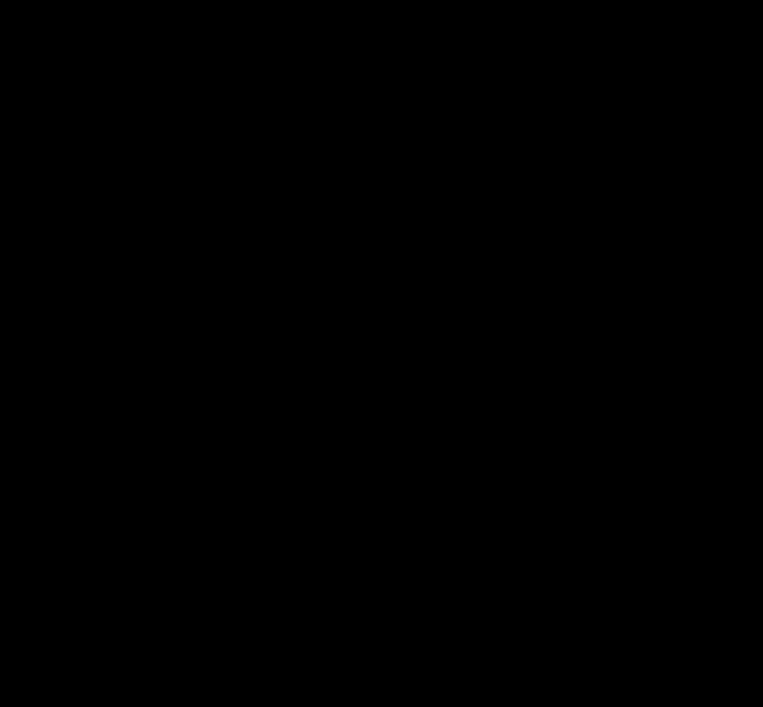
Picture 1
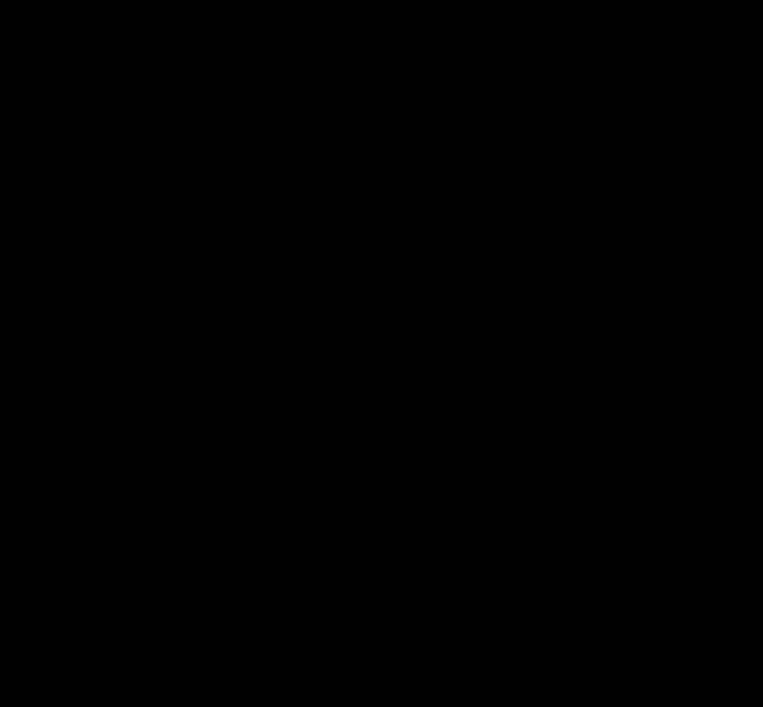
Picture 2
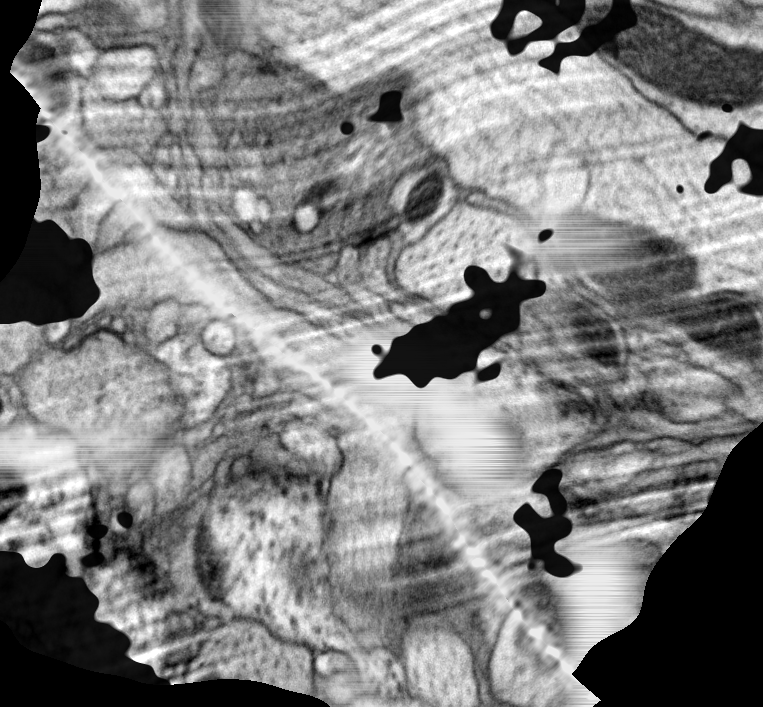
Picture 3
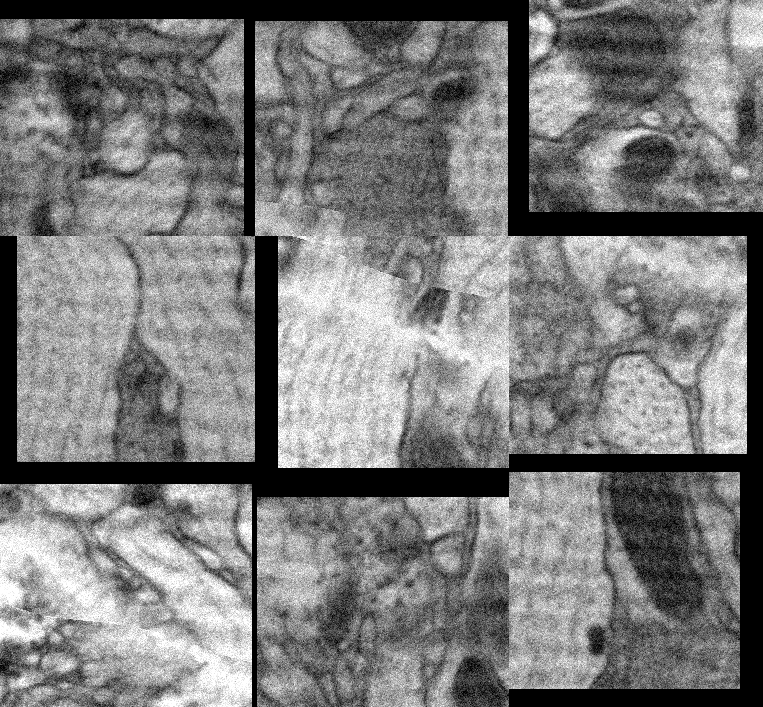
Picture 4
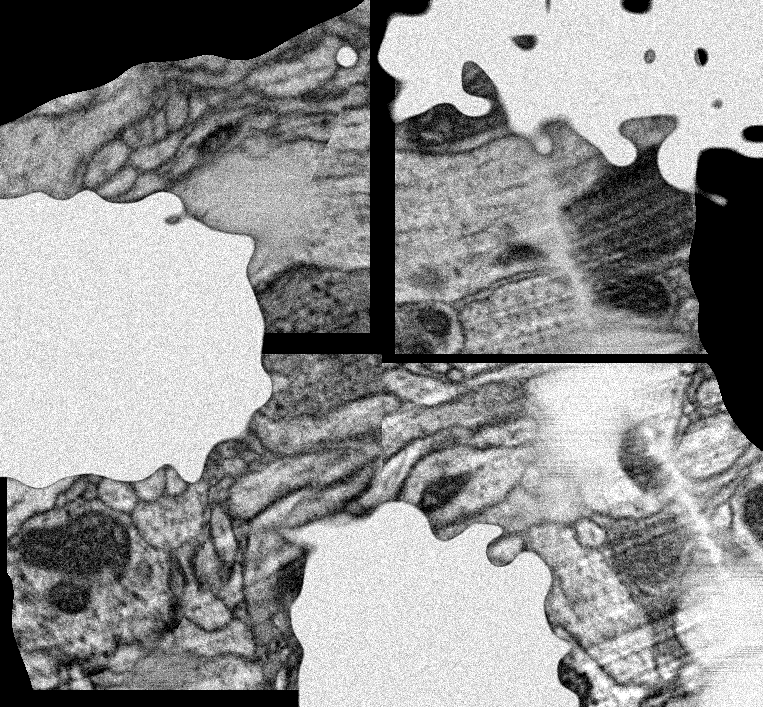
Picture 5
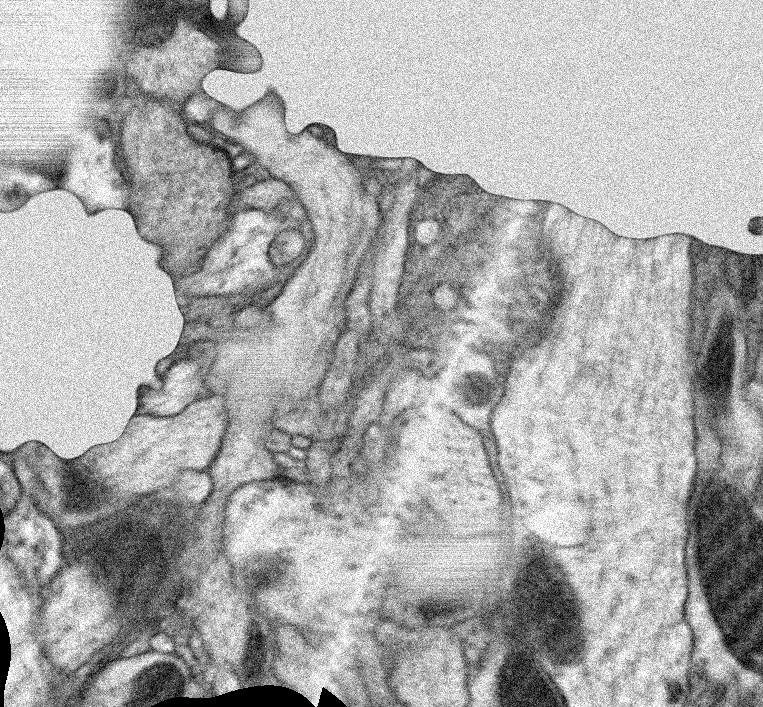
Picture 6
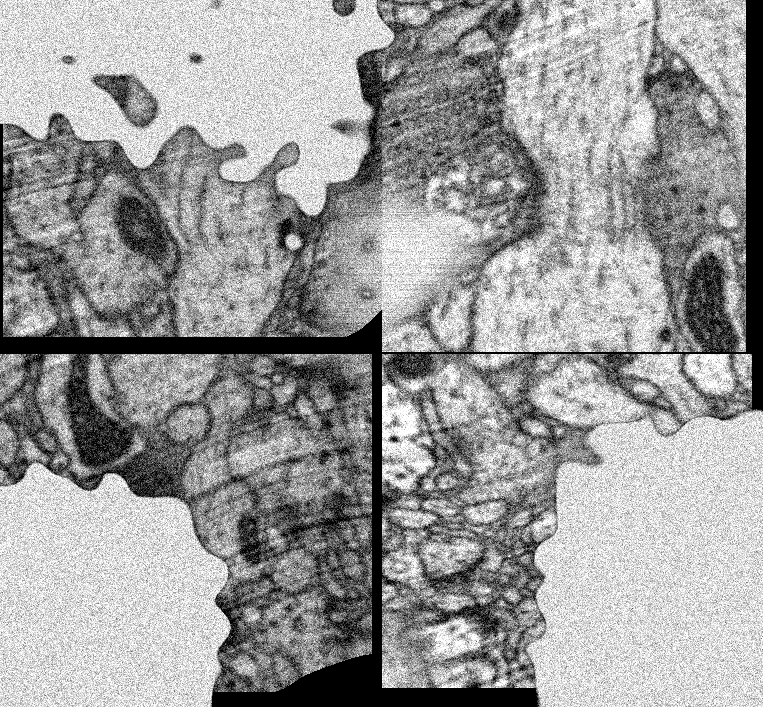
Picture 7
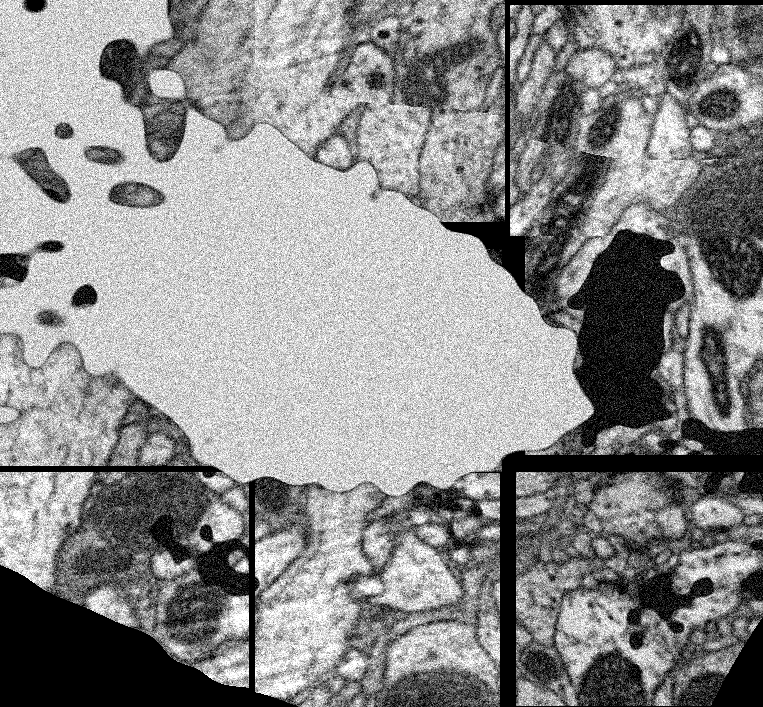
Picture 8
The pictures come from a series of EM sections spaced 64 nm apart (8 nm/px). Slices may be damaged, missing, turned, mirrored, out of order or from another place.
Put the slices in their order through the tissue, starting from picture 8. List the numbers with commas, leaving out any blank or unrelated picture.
8, 7, 4, 6, 3, 5

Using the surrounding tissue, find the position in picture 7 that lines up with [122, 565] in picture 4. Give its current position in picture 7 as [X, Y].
[552, 423]

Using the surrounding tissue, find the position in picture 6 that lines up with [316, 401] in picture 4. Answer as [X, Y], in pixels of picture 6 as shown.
[589, 446]

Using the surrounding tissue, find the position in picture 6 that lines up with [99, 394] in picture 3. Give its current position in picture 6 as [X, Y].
[175, 193]

